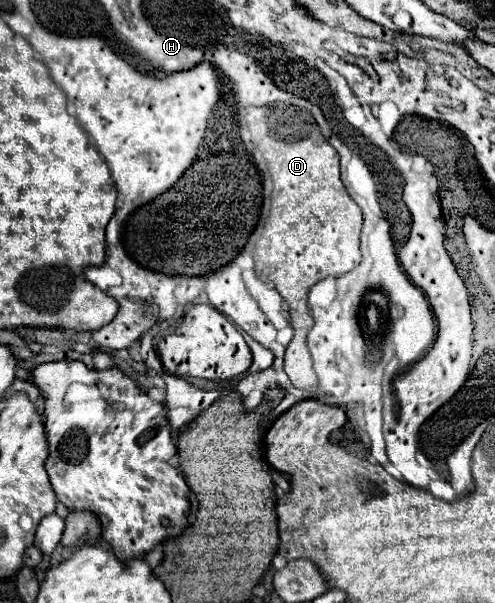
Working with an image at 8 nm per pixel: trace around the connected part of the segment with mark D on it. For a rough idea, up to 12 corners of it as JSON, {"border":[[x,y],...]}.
{"border":[[252,107],[274,181],[256,273],[290,303],[284,355],[316,391],[314,283],[360,263],[362,211],[310,111]]}

